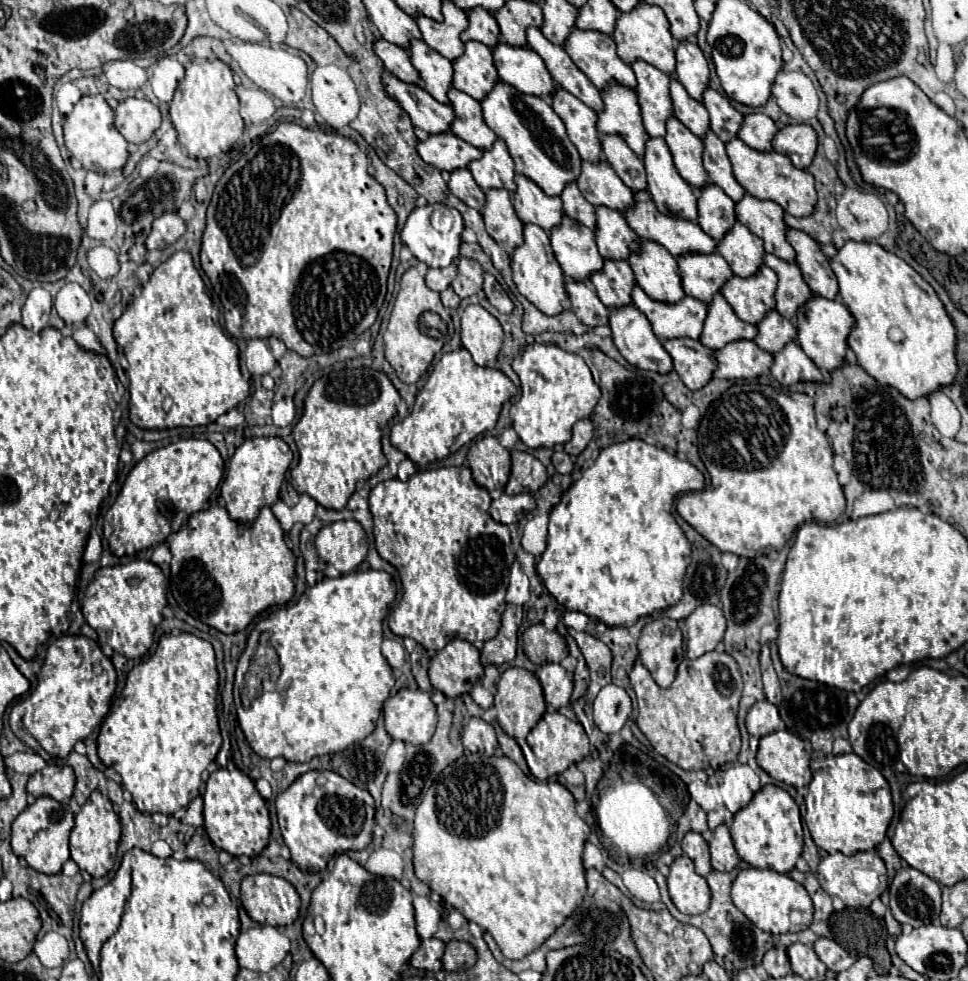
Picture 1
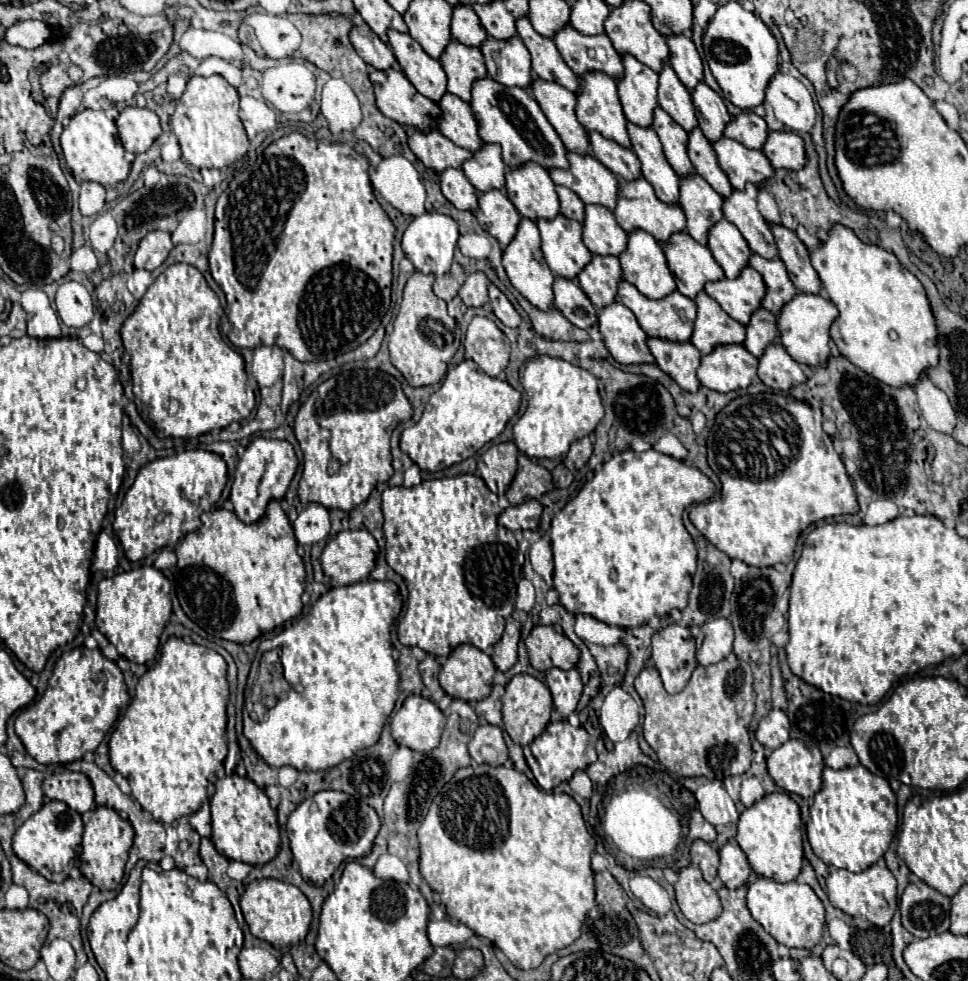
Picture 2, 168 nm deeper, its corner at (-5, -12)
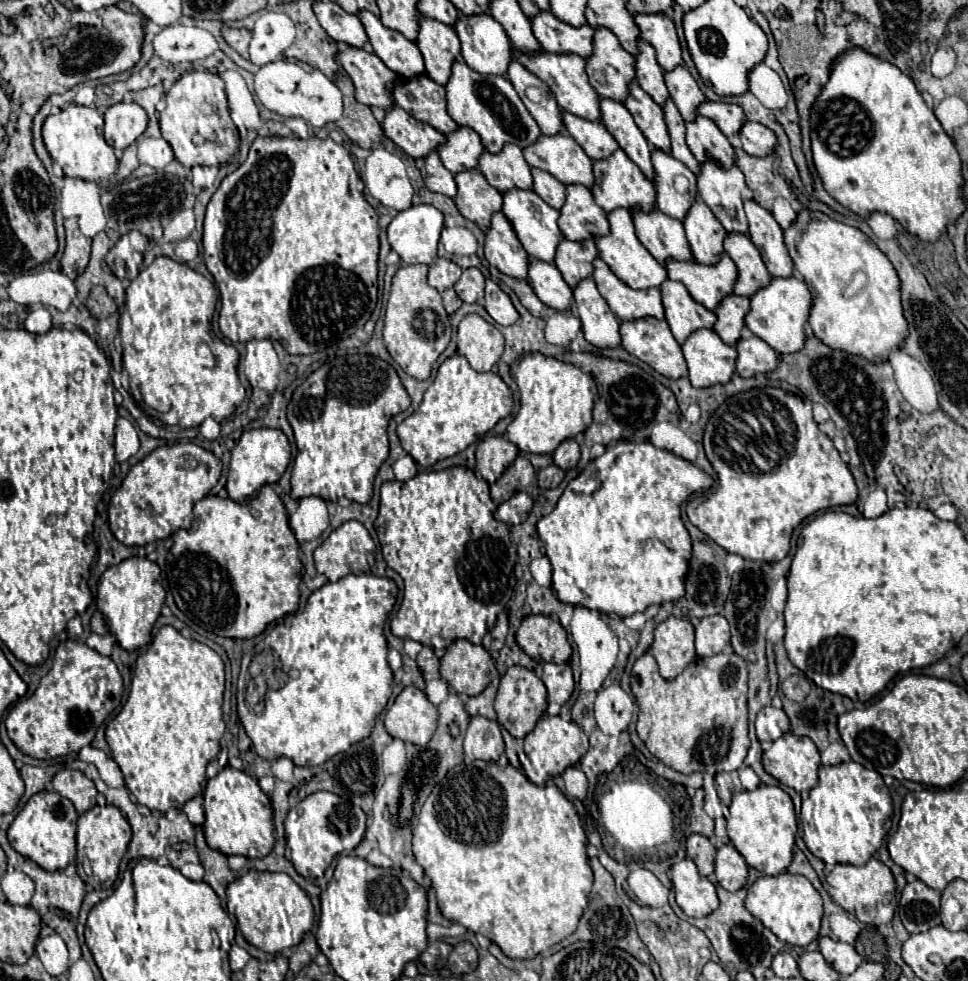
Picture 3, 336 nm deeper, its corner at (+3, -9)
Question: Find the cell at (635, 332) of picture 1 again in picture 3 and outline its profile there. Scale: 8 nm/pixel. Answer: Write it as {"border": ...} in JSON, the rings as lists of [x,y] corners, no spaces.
{"border":[[[592,279],[580,281],[580,285],[574,289],[574,303],[582,321],[584,337],[590,345],[598,349],[622,347],[622,337],[618,331],[620,321],[608,309],[608,303],[604,297],[600,297],[600,291]]]}

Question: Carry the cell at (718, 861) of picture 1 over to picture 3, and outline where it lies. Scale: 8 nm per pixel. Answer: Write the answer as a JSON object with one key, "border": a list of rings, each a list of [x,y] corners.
{"border":[[[722,845],[716,853],[716,879],[726,891],[738,891],[746,885],[748,865],[734,845]]]}

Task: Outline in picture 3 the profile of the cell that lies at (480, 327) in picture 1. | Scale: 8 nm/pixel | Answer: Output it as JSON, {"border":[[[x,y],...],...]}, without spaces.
{"border":[[[476,313],[460,321],[456,339],[458,353],[464,355],[478,373],[490,371],[504,351],[504,335]]]}

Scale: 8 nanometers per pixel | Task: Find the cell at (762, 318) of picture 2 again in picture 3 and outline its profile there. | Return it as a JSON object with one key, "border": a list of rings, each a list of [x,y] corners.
{"border":[[[726,297],[716,309],[716,325],[714,331],[726,345],[736,345],[740,341],[740,333],[746,327],[746,315],[750,313],[750,299],[748,297]]]}

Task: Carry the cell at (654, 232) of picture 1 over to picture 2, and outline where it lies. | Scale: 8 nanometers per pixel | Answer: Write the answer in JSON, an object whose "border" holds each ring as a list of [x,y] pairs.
{"border":[[[638,176],[636,180],[630,182],[622,182],[620,184],[620,192],[618,192],[618,204],[614,208],[614,216],[616,222],[626,230],[632,232],[636,228],[646,230],[648,234],[652,234],[656,240],[668,240],[670,234],[674,232],[682,232],[686,228],[686,220],[684,220],[684,212],[676,206],[676,204],[666,204],[660,202],[654,194],[654,188],[648,184],[648,180],[644,176]]]}

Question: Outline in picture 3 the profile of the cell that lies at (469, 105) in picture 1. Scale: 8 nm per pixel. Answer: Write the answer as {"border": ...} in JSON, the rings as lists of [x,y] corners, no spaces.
{"border":[[[420,75],[412,81],[394,87],[394,103],[400,105],[414,119],[432,125],[440,133],[454,133],[458,125],[446,111],[446,89],[436,85],[428,75]]]}

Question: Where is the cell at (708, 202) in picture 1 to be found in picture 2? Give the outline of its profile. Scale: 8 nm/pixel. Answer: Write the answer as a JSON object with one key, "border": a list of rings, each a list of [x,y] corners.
{"border":[[[686,174],[680,178],[678,206],[686,216],[686,232],[706,244],[706,236],[716,220],[722,220],[722,196],[698,174]]]}

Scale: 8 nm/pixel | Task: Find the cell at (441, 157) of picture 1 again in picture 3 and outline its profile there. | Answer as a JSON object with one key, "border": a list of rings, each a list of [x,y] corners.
{"border":[[[392,107],[390,111],[386,111],[382,127],[386,135],[414,159],[424,159],[430,151],[436,151],[446,143],[444,133],[436,131],[428,123],[416,121],[400,107]]]}

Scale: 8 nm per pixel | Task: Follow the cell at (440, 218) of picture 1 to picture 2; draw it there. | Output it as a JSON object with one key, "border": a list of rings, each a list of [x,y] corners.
{"border":[[[424,212],[422,216],[416,216],[404,236],[402,236],[402,250],[406,254],[406,258],[414,264],[416,270],[424,272],[424,274],[436,274],[442,276],[446,272],[450,272],[452,266],[452,258],[454,258],[454,248],[458,244],[458,224],[446,216],[446,214],[438,214],[438,212]]]}

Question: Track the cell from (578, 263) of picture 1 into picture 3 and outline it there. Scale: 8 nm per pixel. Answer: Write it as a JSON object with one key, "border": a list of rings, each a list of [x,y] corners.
{"border":[[[512,189],[508,193],[504,193],[504,207],[502,213],[508,217],[508,221],[512,223],[520,243],[524,245],[526,253],[534,259],[552,263],[556,257],[556,249],[558,243],[564,241],[564,233],[558,227],[558,217],[560,213],[556,209],[552,209],[548,203],[544,203],[534,191],[522,191],[522,189]]]}

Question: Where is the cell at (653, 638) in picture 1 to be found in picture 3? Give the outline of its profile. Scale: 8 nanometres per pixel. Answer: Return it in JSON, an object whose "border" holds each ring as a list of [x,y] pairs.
{"border":[[[668,617],[654,629],[654,643],[650,647],[660,675],[672,681],[696,657],[694,653],[694,627],[686,619]]]}

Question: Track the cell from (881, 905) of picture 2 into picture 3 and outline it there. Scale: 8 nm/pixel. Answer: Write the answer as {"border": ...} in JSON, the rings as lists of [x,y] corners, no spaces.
{"border":[[[872,857],[864,867],[856,865],[836,865],[824,883],[832,901],[838,903],[844,911],[852,913],[858,921],[866,925],[888,923],[896,911],[896,883],[890,869],[876,857]]]}

